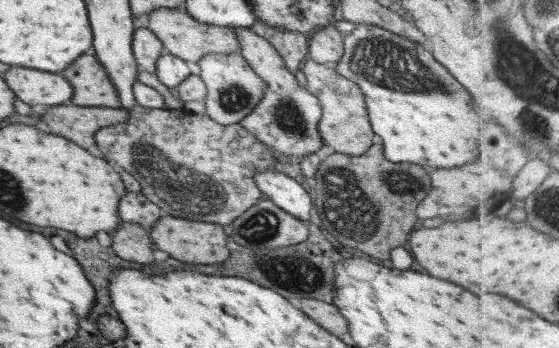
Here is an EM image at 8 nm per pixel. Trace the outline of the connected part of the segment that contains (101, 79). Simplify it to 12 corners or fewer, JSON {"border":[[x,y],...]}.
{"border":[[82,55],[61,74],[74,104],[121,107],[97,57]]}

